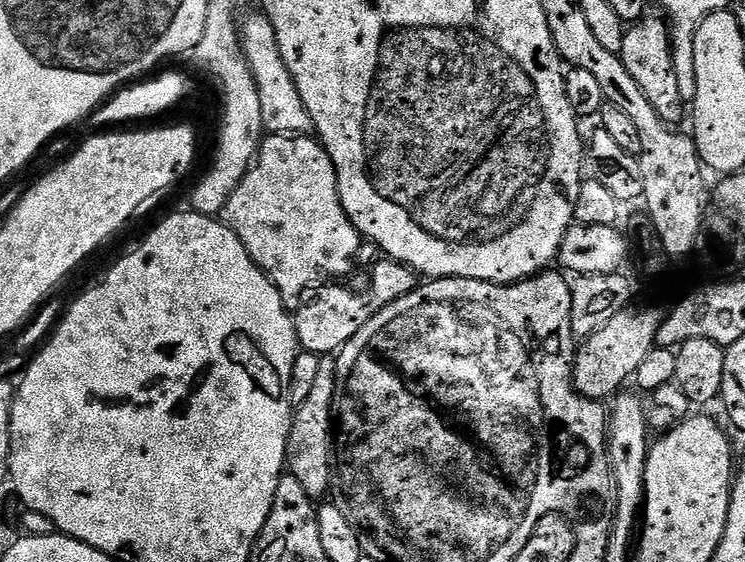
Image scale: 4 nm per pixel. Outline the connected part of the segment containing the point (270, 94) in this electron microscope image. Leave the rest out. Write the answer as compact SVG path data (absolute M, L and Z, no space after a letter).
M257 14L243 21L240 29L241 43L244 46L246 62L254 74L254 82L258 86L258 98L262 98L262 120L264 131L277 136L307 136L313 131L310 110L306 110L306 102L294 84L286 62L282 60L282 50L278 48L278 38L270 18Z

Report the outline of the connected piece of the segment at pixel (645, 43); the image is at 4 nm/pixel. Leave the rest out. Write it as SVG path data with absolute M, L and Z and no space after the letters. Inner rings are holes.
M645 15L625 31L622 50L618 55L630 73L630 78L634 78L638 90L642 90L650 106L654 106L658 118L665 122L676 122L672 120L680 120L683 116L685 119L686 102L682 94L678 94L678 77L674 74L670 36L665 21L659 15L656 16Z

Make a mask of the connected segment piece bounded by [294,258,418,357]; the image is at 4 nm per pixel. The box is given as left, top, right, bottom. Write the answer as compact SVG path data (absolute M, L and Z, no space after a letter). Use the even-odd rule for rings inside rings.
M380 258L372 268L372 281L369 282L365 292L355 292L352 288L332 288L336 286L321 287L319 289L321 292L317 296L309 295L300 307L295 309L294 319L299 347L303 351L314 352L319 357L339 353L340 349L346 346L346 342L350 342L350 338L354 338L354 334L358 334L358 330L362 330L362 326L370 322L370 318L374 318L386 306L398 302L398 298L406 298L406 294L413 292L417 286L418 274L414 269L397 260Z

